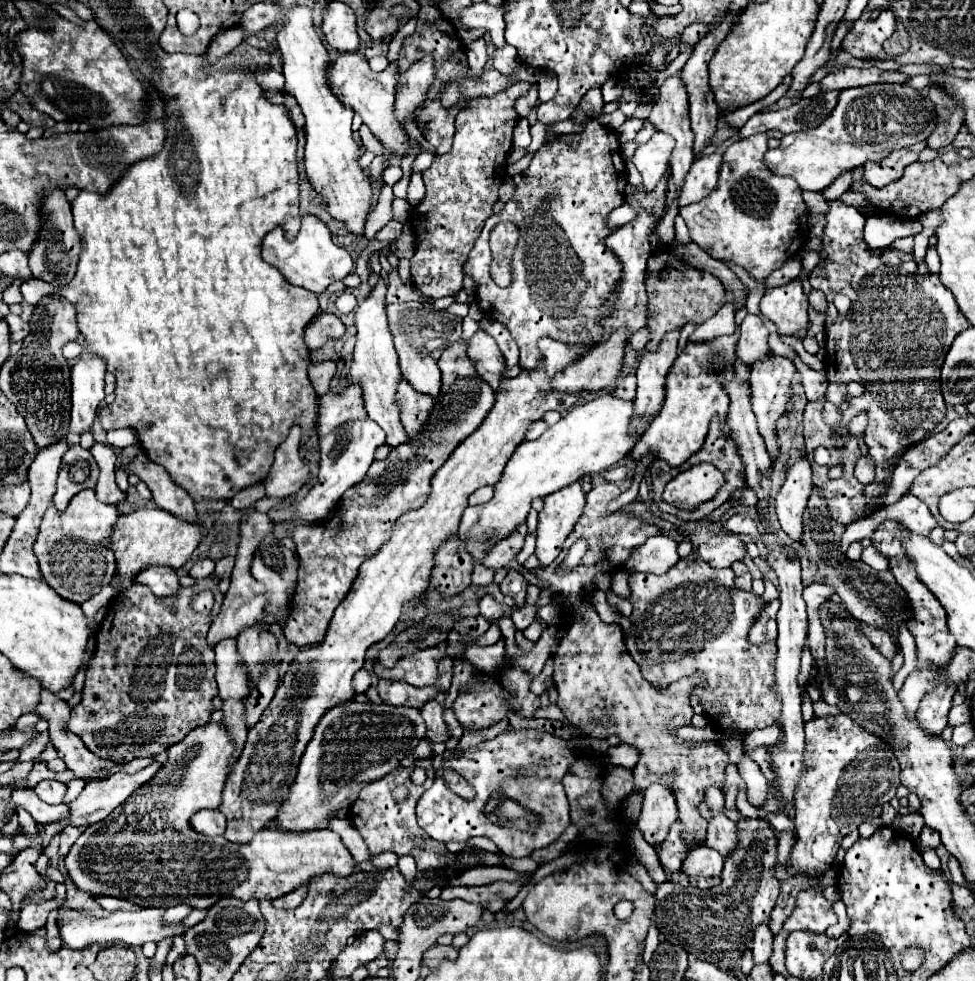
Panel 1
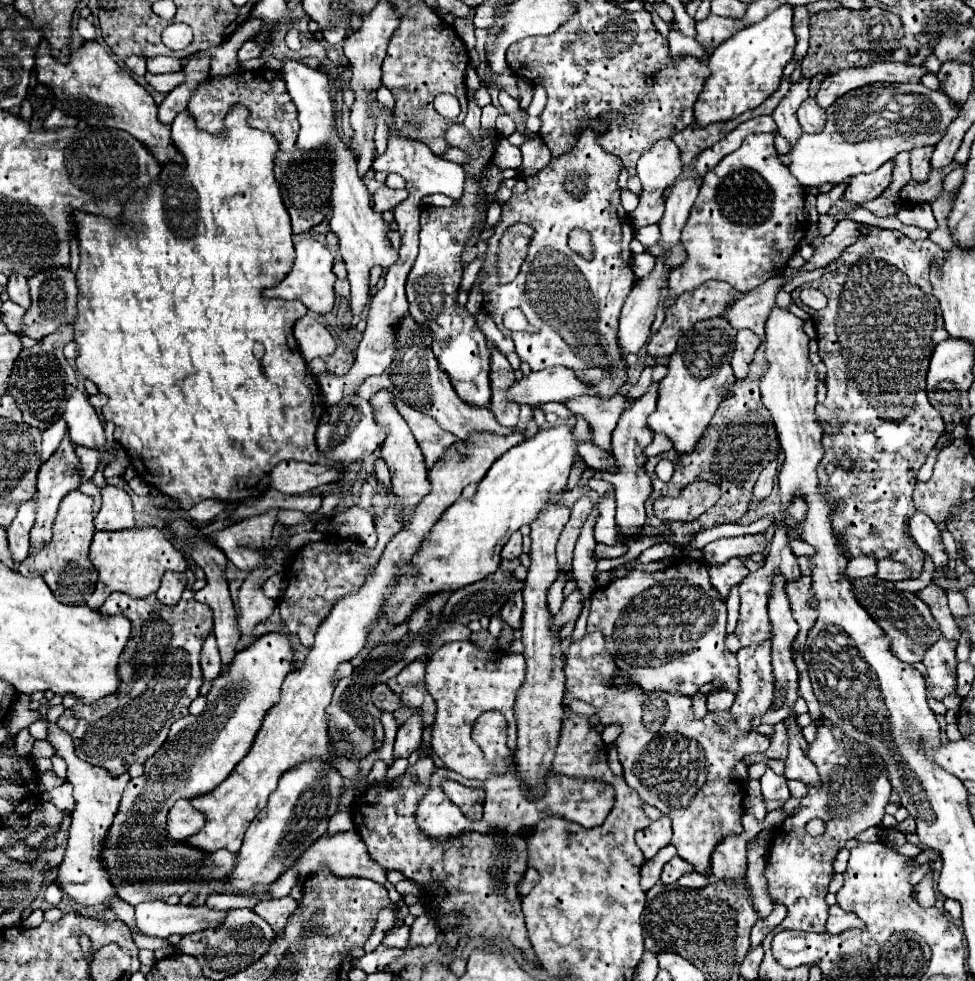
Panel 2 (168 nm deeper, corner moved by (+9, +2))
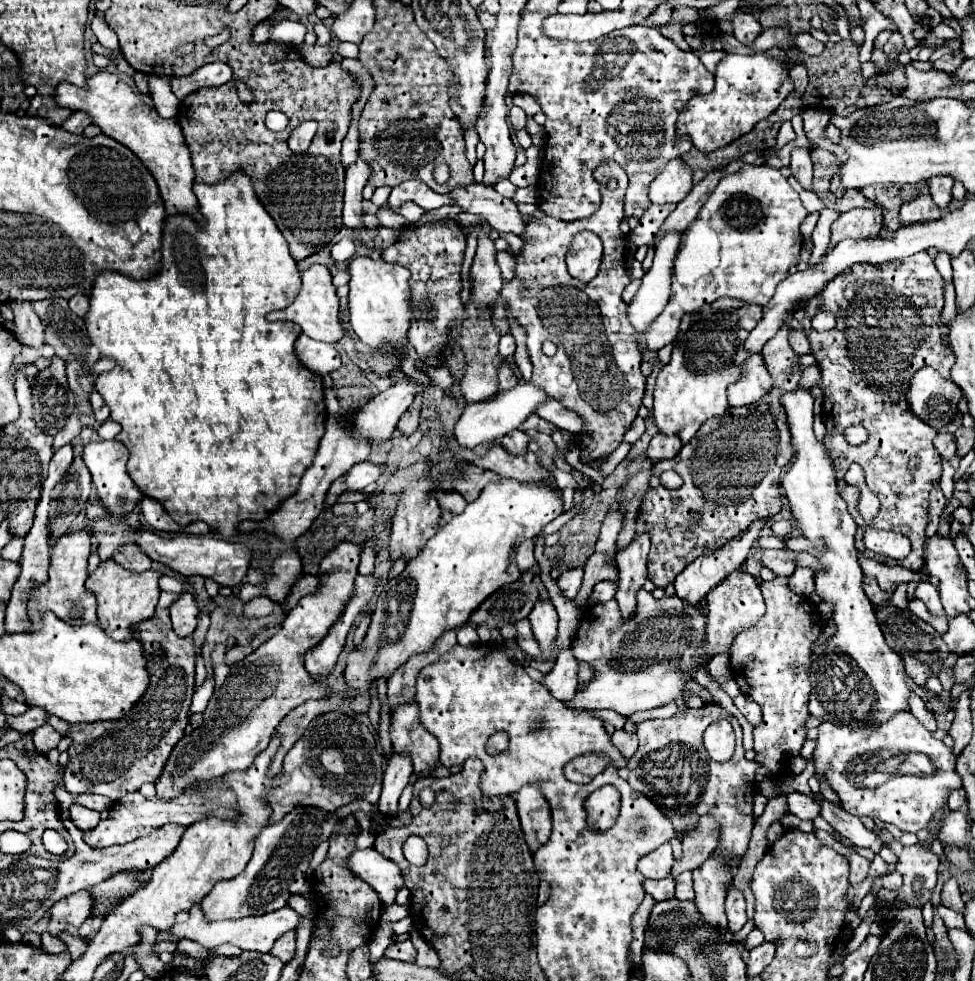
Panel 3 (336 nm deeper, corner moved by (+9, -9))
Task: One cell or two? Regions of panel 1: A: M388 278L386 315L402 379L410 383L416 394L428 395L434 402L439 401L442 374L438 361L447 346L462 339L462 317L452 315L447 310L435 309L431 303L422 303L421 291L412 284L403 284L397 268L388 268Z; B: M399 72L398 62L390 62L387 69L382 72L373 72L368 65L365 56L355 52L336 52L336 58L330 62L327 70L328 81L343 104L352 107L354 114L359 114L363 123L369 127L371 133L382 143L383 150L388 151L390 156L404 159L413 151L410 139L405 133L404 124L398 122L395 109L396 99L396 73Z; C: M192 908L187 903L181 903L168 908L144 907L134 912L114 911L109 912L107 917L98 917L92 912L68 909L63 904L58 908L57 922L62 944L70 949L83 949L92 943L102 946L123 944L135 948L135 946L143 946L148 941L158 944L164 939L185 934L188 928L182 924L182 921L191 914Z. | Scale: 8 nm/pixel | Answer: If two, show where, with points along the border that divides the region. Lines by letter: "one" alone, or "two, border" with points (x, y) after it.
A: two, border (421, 301), (399, 301), (386, 305)
B: one
C: two, border (164, 908), (162, 916), (168, 924), (181, 922)

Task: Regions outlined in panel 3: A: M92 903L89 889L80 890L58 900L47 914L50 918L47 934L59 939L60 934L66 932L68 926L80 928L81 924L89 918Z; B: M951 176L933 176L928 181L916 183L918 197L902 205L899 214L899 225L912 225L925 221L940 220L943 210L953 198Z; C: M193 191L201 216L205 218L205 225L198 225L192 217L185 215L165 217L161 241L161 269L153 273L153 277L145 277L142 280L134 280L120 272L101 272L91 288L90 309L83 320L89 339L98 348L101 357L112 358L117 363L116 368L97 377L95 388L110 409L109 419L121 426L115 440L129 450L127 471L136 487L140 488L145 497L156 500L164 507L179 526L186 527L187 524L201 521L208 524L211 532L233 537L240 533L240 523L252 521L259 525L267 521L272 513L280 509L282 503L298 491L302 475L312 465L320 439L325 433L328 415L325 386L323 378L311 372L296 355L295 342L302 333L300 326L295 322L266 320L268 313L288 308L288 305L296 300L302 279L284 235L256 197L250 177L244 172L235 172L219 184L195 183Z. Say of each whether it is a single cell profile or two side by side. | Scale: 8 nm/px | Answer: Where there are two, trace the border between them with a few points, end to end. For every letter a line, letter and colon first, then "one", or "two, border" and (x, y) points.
A: one
B: two, border (927, 181), (929, 196), (942, 210)
C: one

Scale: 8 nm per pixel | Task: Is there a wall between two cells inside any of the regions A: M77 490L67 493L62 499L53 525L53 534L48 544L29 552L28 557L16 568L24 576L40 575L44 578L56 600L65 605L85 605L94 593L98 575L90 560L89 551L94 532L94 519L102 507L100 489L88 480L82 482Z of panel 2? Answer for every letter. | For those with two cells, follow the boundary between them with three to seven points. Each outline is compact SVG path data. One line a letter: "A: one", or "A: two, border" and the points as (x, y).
A: two, border (77, 490), (93, 499), (91, 513), (94, 518)

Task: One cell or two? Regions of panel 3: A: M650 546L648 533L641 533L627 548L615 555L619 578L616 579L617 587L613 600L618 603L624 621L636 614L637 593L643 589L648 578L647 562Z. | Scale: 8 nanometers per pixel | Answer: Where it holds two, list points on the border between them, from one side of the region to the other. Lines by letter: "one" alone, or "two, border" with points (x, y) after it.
A: one

